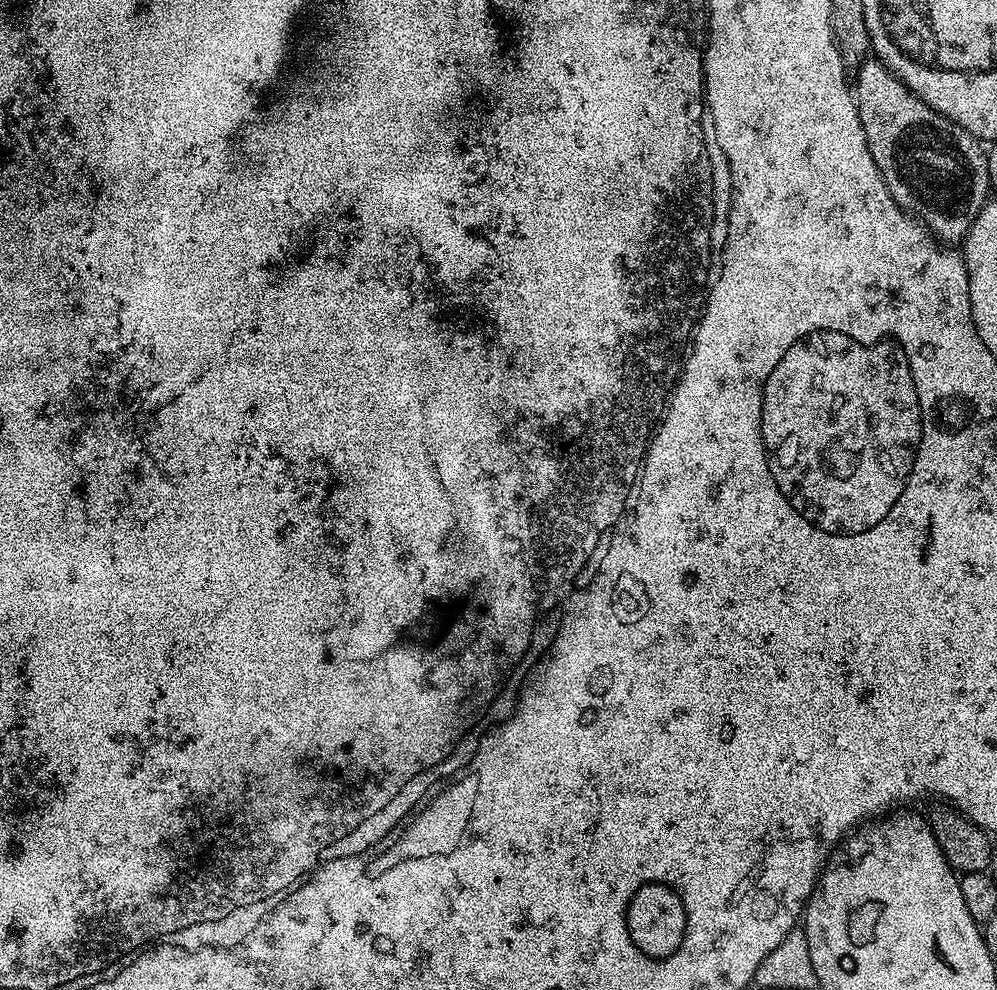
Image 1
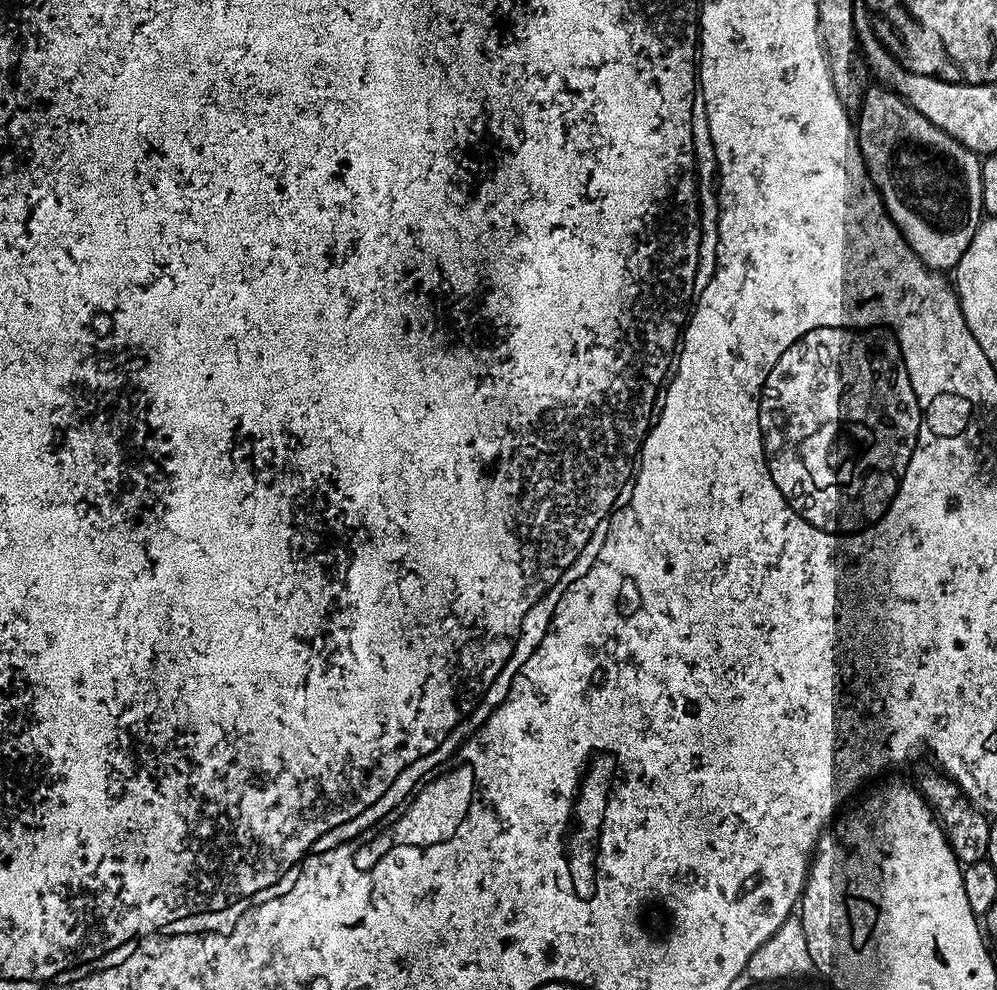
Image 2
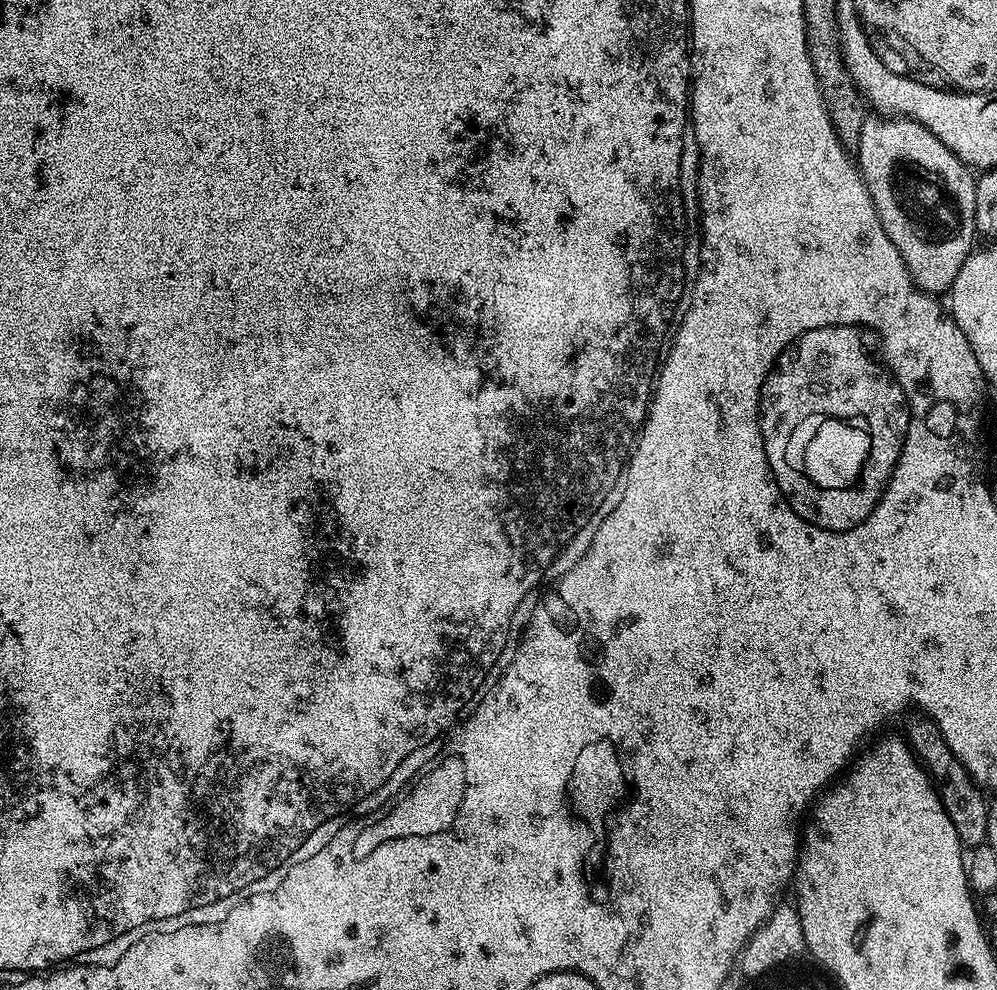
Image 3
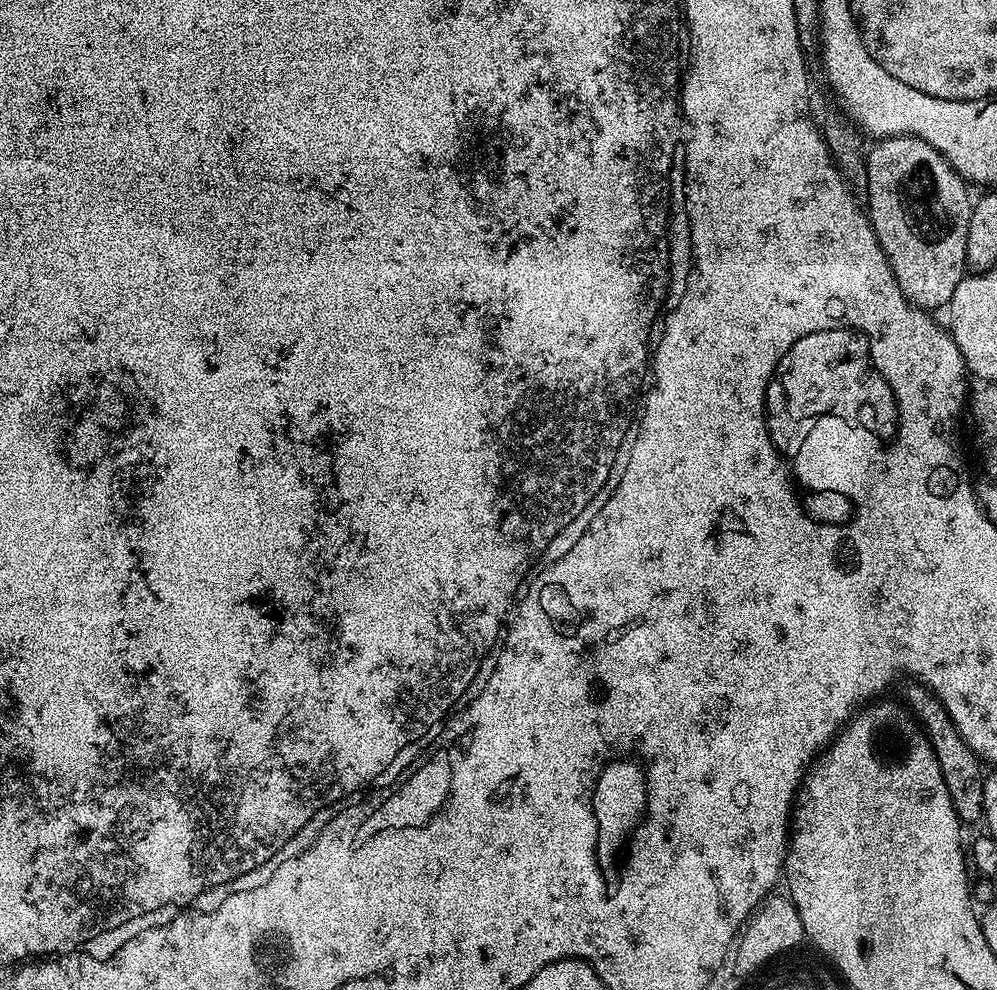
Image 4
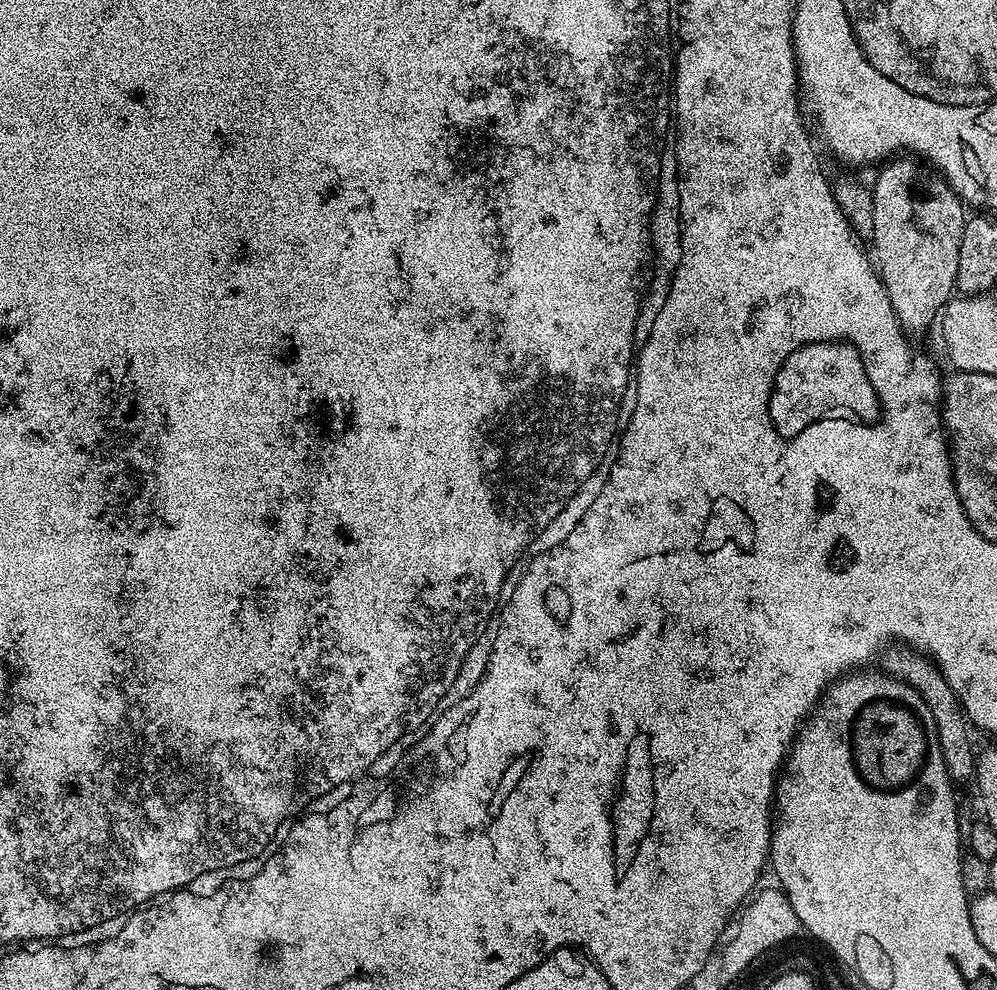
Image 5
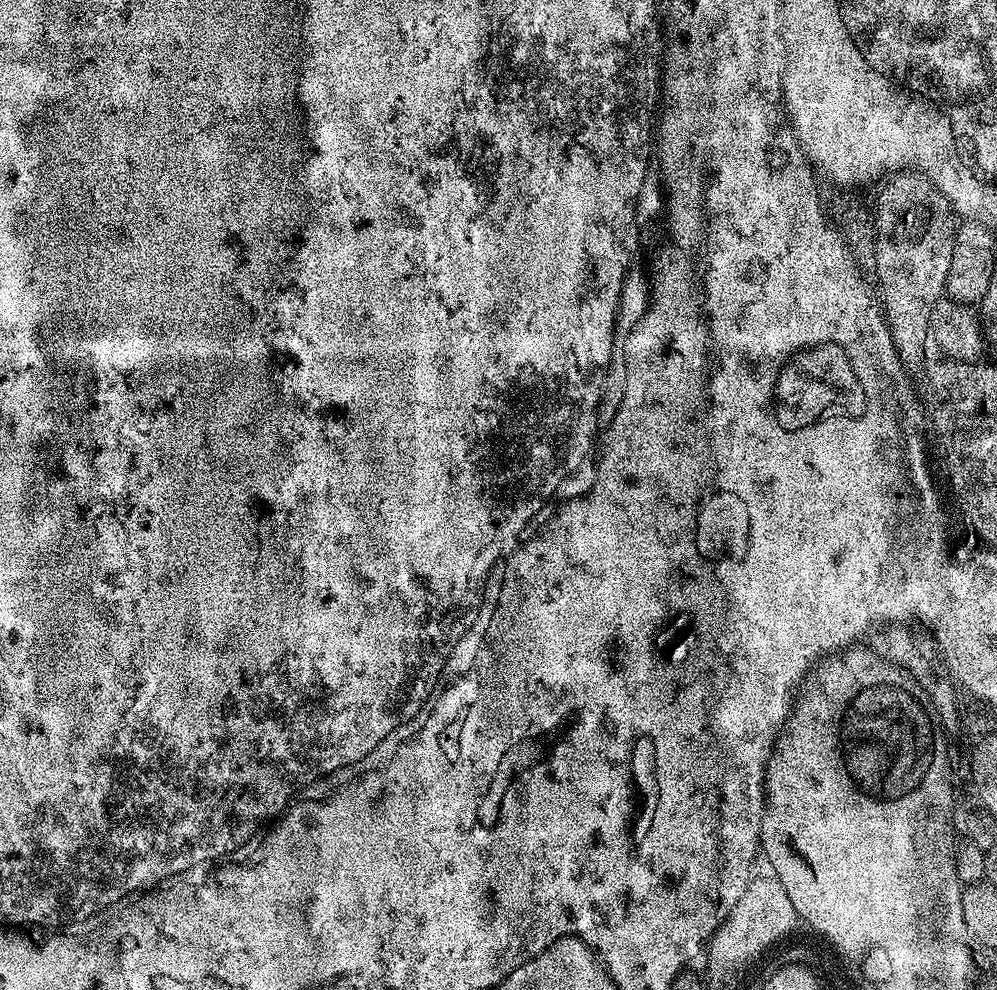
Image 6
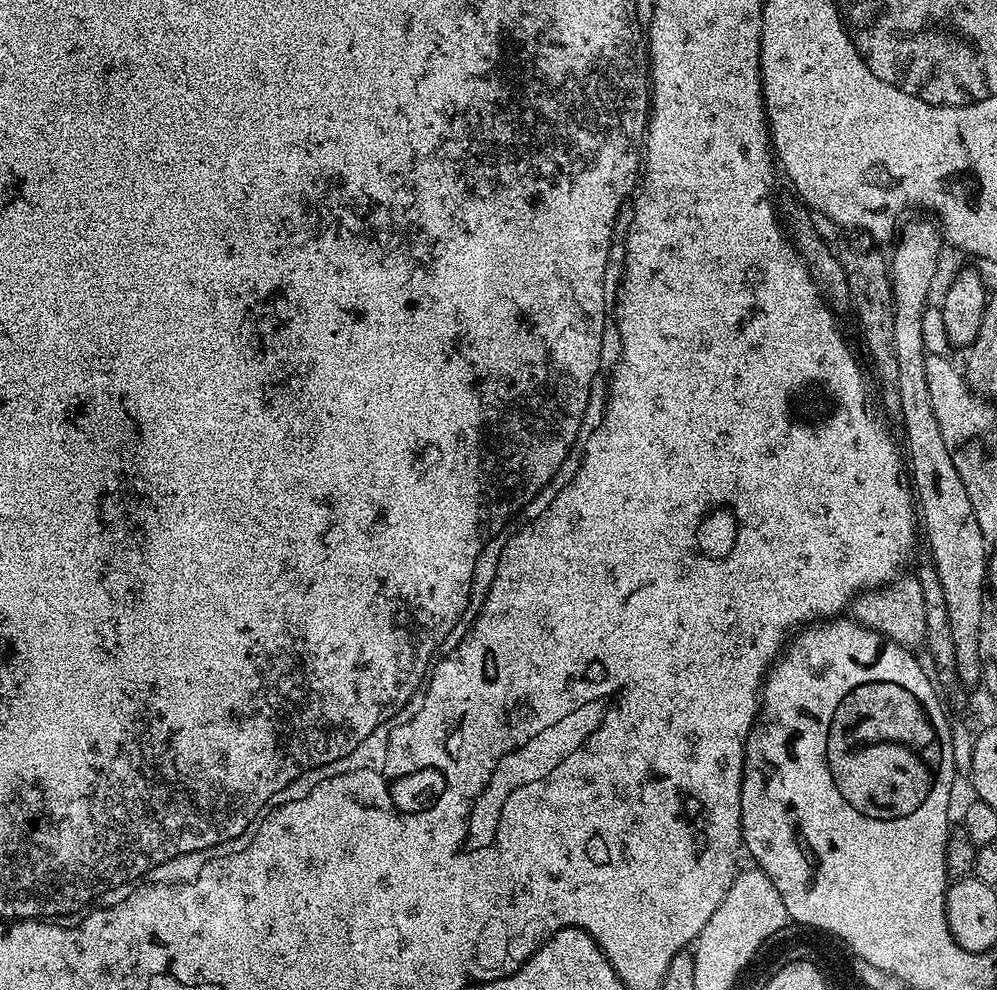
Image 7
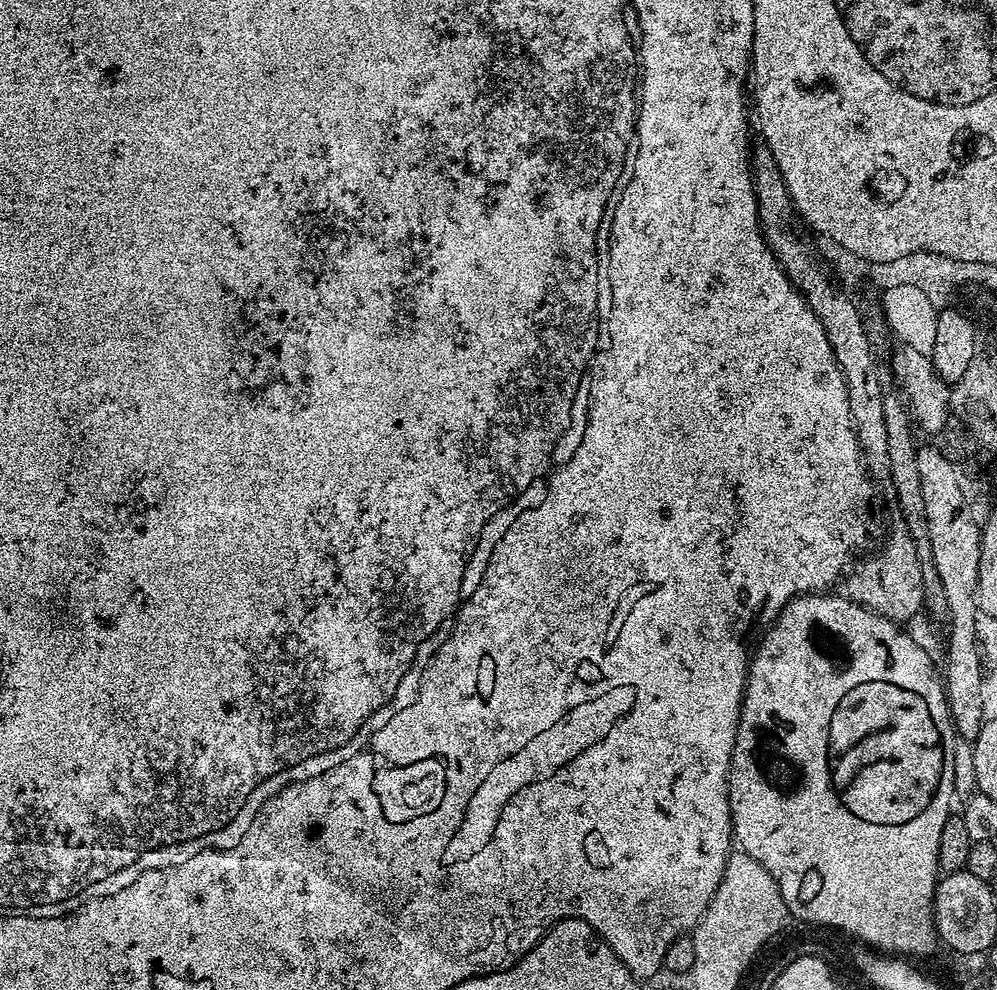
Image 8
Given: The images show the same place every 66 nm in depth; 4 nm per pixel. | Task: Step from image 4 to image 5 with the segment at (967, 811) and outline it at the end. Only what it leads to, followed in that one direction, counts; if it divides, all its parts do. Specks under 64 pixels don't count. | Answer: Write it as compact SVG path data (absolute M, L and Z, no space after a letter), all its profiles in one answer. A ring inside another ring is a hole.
M894 646L888 651L887 671L903 684L909 684L922 699L934 716L938 738L942 746L942 758L946 762L946 770L953 781L971 781L976 774L977 753L972 752L972 740L968 737L970 724L966 719L961 701L956 699L953 688L951 688L940 675L939 668L932 663L927 655L921 654L907 646Z

